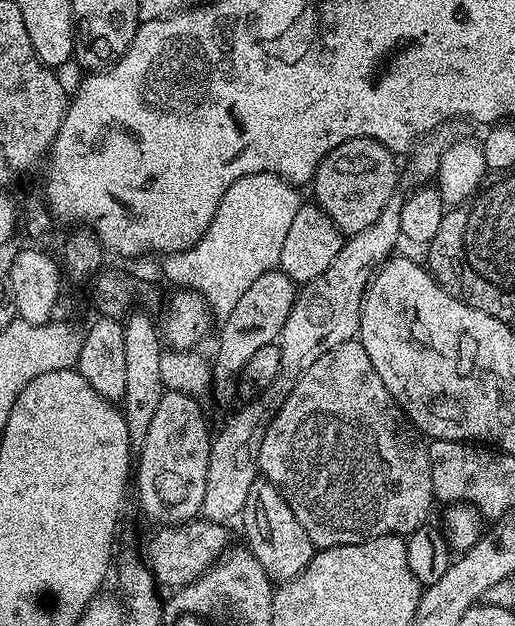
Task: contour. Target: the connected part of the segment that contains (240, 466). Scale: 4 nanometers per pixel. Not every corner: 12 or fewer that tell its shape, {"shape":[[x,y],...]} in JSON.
{"shape":[[401,203],[301,285],[280,374],[211,439],[201,515],[241,517],[268,426],[316,358],[358,336]]}

